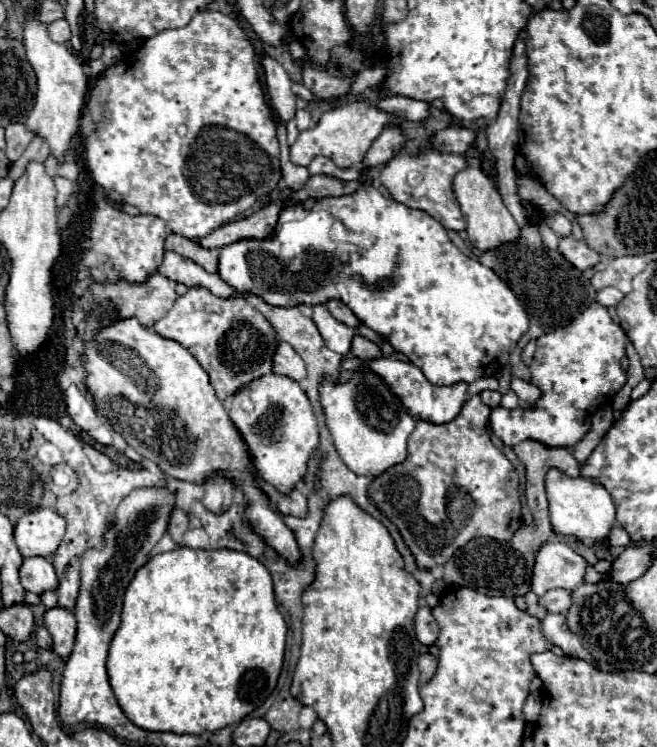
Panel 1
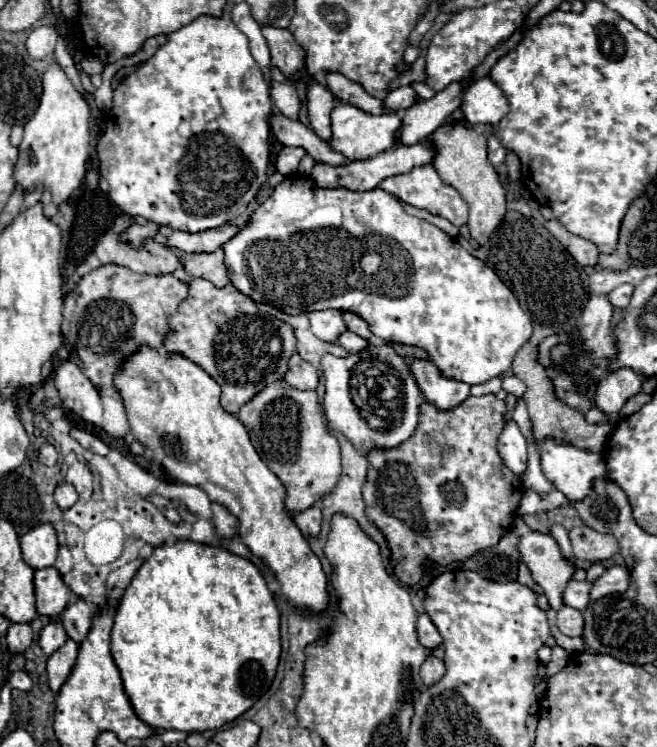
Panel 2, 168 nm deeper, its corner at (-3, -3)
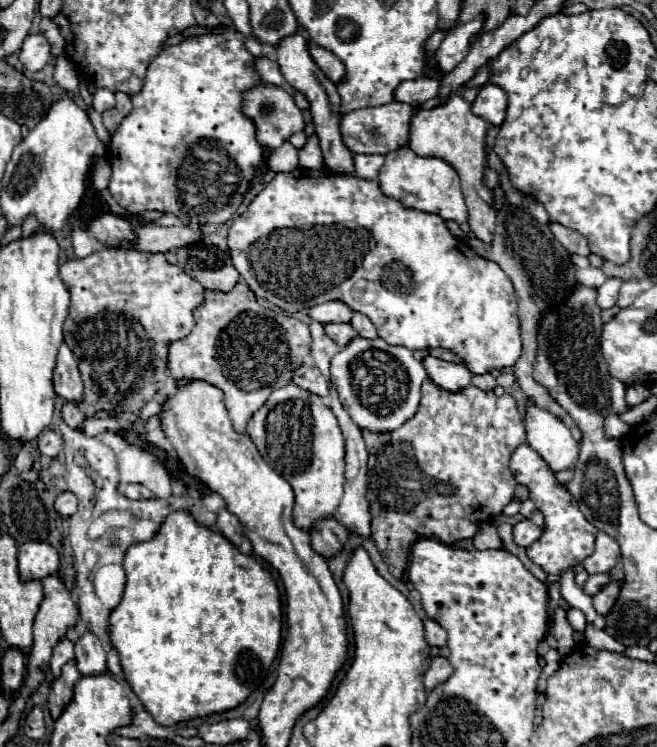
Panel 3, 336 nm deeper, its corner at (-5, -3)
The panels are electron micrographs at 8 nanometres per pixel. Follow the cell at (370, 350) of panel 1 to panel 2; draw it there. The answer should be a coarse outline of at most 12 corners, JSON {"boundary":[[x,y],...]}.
{"boundary":[[352,331],[340,335],[340,343],[352,355],[368,345]]}

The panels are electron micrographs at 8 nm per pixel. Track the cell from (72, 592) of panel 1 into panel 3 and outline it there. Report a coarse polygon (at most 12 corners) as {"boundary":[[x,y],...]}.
{"boundary":[[86,631],[76,643],[82,675],[106,671],[100,639]]}

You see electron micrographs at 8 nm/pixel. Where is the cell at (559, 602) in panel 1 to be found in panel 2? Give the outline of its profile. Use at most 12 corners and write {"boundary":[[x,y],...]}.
{"boundary":[[570,581],[564,605],[584,611],[590,603],[590,581]]}

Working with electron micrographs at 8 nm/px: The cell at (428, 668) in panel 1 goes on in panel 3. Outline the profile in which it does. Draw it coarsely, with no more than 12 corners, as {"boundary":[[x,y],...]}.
{"boundary":[[434,657],[426,675],[424,689],[430,693],[452,673],[444,657]]}

